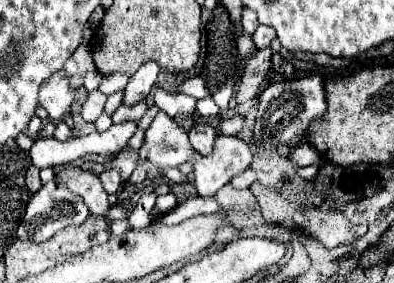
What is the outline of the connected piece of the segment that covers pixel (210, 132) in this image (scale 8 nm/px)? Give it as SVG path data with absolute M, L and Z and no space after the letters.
M196 123L192 129L190 129L190 143L192 147L200 153L200 155L208 155L212 151L212 145L214 145L214 139L216 139L216 129L208 123Z

